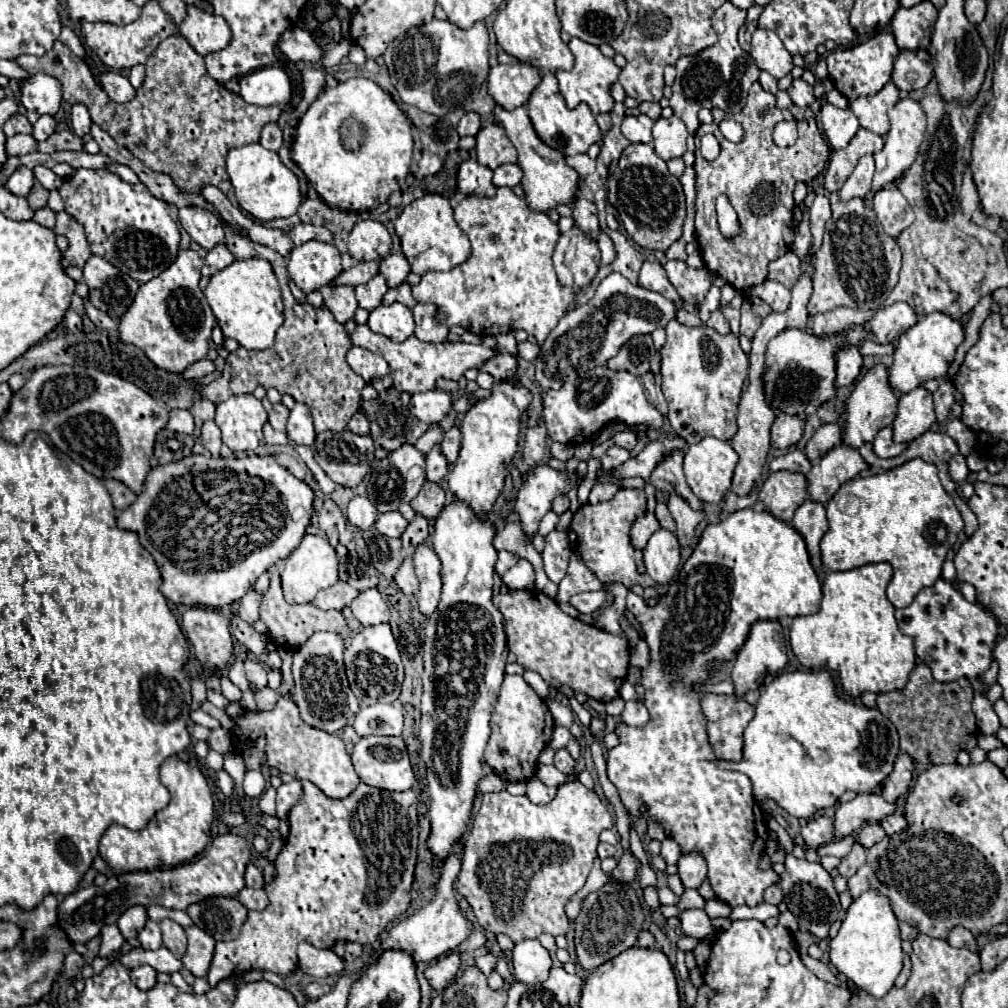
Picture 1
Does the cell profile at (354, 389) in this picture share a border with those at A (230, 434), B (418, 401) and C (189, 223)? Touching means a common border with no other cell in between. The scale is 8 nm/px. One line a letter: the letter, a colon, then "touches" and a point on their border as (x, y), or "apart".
A: touches (233, 395)
B: apart
C: touches (224, 234)

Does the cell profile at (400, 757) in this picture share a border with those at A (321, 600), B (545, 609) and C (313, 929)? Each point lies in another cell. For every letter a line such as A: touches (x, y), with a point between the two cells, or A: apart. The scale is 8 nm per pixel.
A: apart
B: apart
C: touches (385, 789)

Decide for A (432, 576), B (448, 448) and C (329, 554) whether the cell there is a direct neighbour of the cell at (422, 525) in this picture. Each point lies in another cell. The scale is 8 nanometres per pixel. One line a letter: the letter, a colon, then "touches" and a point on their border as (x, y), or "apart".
A: touches (420, 544)
B: apart
C: apart

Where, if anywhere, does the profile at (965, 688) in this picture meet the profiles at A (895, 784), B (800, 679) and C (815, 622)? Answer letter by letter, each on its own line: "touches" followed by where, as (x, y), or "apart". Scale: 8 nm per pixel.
A: touches (910, 757)
B: touches (893, 724)
C: touches (904, 686)

